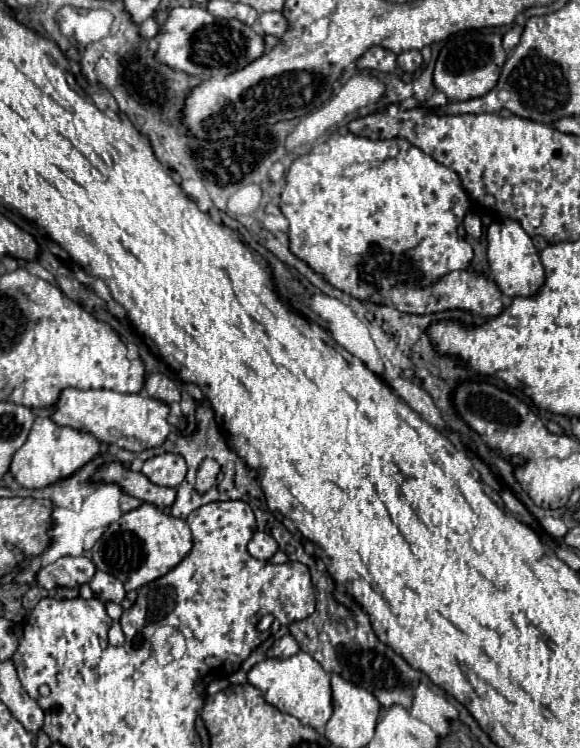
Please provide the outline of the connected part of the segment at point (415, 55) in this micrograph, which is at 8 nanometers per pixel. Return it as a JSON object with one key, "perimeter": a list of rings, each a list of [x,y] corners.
{"perimeter":[[[403,51],[397,55],[397,65],[407,73],[417,71],[421,67],[421,63],[423,63],[423,57],[419,51]]]}

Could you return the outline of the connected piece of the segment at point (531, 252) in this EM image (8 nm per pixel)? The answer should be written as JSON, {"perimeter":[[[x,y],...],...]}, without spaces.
{"perimeter":[[[501,219],[497,223],[491,223],[487,231],[487,241],[489,241],[487,259],[491,267],[491,279],[497,283],[501,293],[511,299],[537,295],[541,285],[545,283],[545,269],[541,265],[539,253],[531,237],[521,229],[521,225],[511,219]]]}

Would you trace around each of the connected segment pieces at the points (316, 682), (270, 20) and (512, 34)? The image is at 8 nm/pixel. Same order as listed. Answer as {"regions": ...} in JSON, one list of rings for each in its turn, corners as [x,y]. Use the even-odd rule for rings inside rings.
{"regions":[[[[299,651],[289,659],[265,659],[247,673],[247,679],[263,693],[269,705],[277,707],[281,713],[297,717],[303,725],[313,727],[315,731],[323,731],[331,719],[331,675],[305,651]]],[[[263,13],[259,17],[259,23],[261,23],[263,33],[275,35],[275,37],[279,37],[287,29],[287,21],[285,21],[285,17],[281,13]]],[[[513,25],[513,29],[503,35],[503,47],[505,47],[505,51],[513,49],[519,43],[521,33],[523,33],[523,25]]]]}

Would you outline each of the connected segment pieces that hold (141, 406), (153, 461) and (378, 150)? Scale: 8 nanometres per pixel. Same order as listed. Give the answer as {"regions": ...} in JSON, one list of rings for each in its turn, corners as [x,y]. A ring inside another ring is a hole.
{"regions":[[[[65,389],[55,405],[55,413],[51,419],[57,425],[67,425],[77,431],[93,433],[97,441],[107,445],[119,445],[121,449],[141,453],[145,449],[153,449],[165,443],[169,433],[185,431],[187,421],[183,419],[179,425],[169,425],[169,405],[159,403],[143,393],[117,393],[117,391],[79,391],[79,389]]],[[[165,453],[151,457],[143,463],[143,475],[155,485],[161,487],[177,487],[187,473],[187,465],[181,455],[175,453]]],[[[347,133],[331,135],[327,145],[327,153],[301,155],[287,171],[279,209],[289,219],[289,249],[293,255],[305,261],[315,273],[323,275],[327,283],[359,301],[367,301],[375,293],[359,279],[359,263],[371,255],[371,247],[391,251],[391,255],[407,255],[407,259],[419,267],[419,279],[427,279],[427,283],[435,283],[435,279],[455,269],[471,267],[473,247],[457,233],[471,203],[455,171],[439,165],[405,139],[371,141]]]]}

